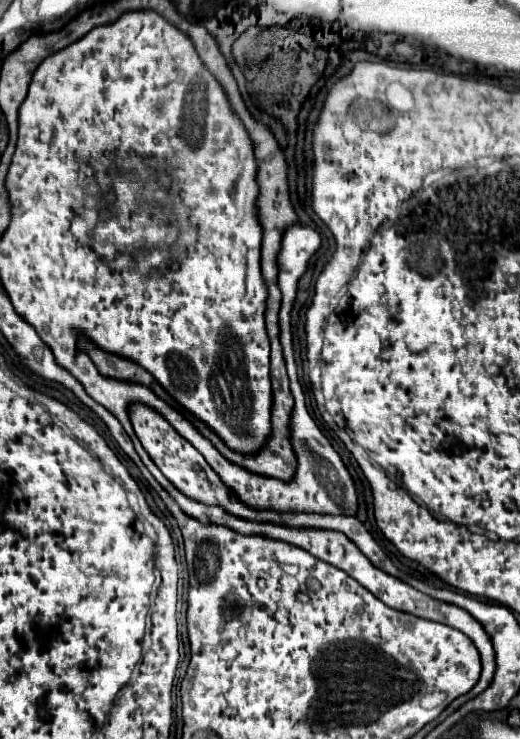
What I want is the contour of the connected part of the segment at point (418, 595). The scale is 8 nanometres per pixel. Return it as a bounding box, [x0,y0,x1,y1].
[156,476,496,718]

